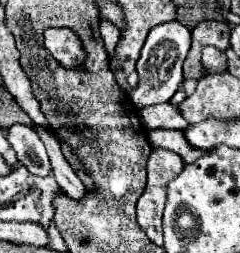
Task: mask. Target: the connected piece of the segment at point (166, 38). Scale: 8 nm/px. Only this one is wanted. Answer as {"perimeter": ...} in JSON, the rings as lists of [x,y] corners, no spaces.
{"perimeter":[[[162,23],[156,25],[142,47],[140,59],[136,63],[138,71],[138,85],[128,93],[130,101],[136,105],[136,109],[144,109],[156,103],[166,103],[172,99],[172,95],[178,91],[182,83],[182,63],[186,59],[186,53],[190,49],[190,29],[182,23]]]}

